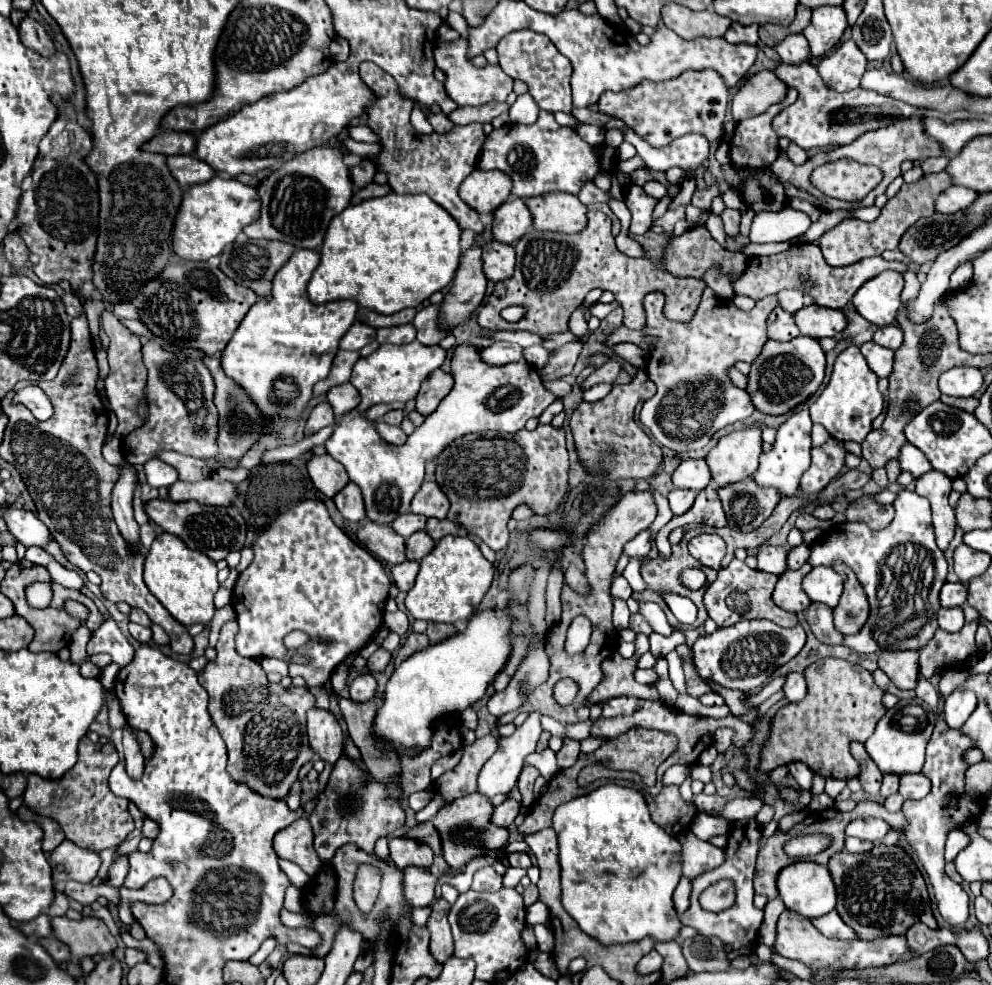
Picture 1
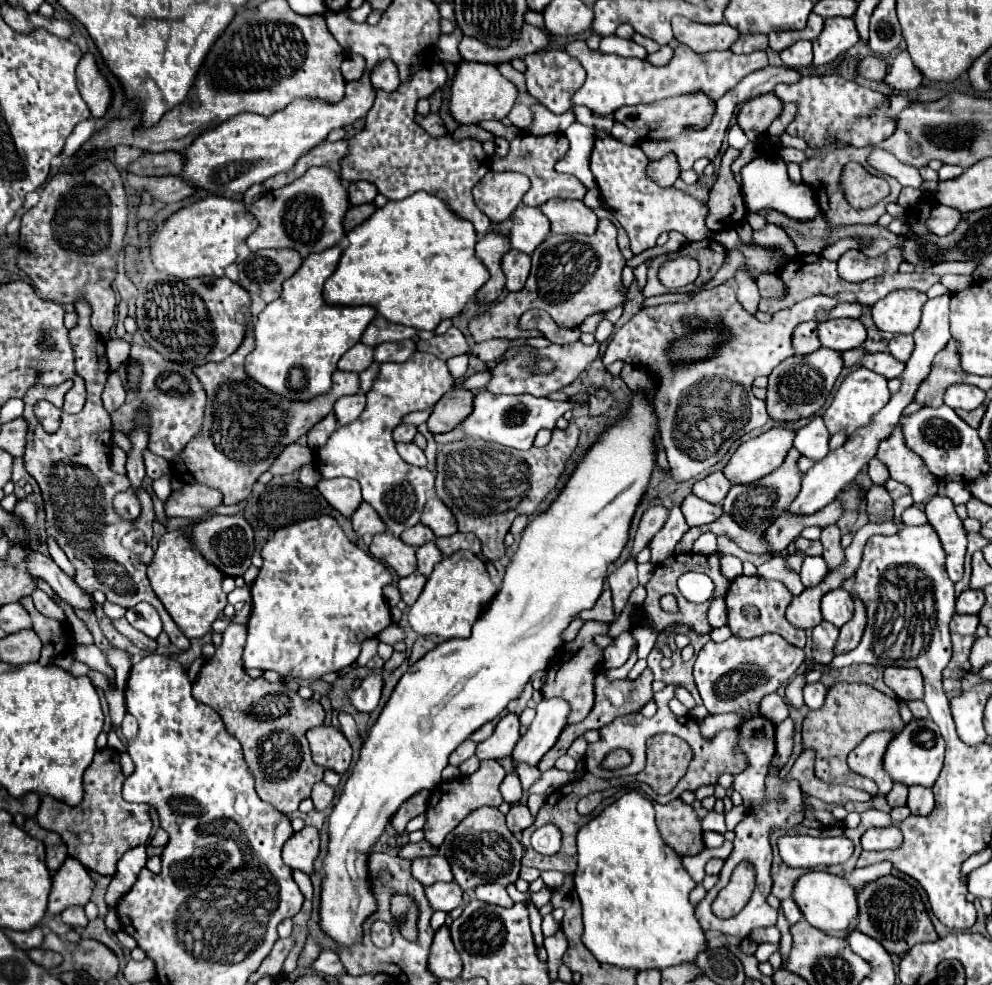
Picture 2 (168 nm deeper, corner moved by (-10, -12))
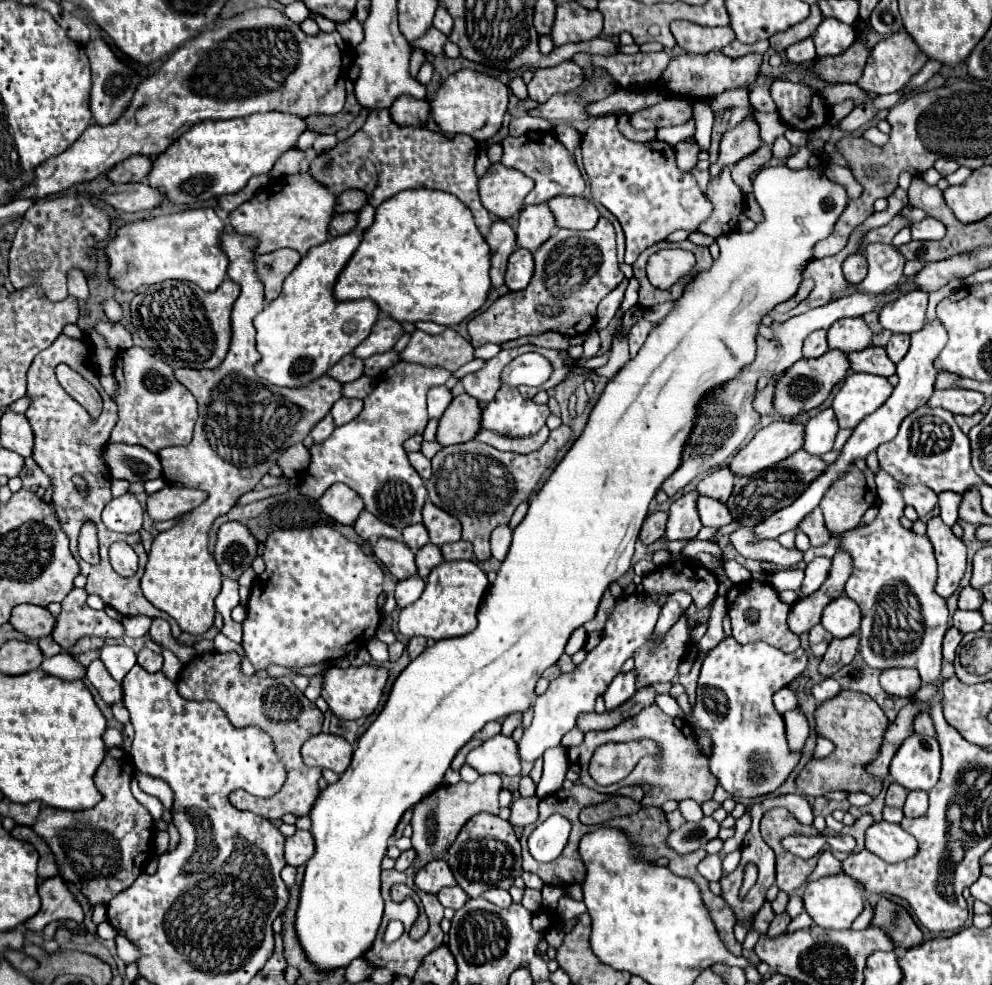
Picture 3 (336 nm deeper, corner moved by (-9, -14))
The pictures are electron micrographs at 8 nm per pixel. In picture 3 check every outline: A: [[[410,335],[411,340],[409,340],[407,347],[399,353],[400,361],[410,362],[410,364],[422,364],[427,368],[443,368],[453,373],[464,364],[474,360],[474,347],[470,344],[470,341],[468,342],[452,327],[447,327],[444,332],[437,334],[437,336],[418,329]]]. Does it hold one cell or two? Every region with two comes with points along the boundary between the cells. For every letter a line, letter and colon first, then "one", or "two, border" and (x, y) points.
A: one

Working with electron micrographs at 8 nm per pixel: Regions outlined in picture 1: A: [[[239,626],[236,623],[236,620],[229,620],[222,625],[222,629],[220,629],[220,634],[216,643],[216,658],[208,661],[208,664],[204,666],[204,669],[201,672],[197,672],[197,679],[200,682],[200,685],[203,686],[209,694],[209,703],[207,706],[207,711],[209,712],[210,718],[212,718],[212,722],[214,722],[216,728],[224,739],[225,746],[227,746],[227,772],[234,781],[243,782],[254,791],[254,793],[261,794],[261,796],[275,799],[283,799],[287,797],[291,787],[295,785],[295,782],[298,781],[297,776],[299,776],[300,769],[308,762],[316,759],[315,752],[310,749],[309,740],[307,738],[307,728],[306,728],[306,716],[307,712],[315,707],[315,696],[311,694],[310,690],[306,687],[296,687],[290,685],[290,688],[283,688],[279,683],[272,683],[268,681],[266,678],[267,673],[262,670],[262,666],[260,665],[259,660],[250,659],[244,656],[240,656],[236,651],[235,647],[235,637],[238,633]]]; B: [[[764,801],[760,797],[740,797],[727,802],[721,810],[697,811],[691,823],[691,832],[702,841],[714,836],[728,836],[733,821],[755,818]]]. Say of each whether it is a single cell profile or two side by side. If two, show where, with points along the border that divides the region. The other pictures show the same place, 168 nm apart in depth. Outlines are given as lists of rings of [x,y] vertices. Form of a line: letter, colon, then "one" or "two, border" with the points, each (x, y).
A: one
B: two, border (706, 812), (714, 816), (726, 818), (731, 822)

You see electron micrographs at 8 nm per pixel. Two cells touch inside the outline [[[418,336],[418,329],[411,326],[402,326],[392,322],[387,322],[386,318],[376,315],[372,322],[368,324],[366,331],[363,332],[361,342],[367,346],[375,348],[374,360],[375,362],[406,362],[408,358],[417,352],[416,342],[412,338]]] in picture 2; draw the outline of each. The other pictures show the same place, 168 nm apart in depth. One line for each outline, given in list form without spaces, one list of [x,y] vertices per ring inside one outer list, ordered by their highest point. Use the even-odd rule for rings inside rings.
[[[376,315],[368,324],[366,331],[363,332],[361,342],[376,348],[383,342],[399,342],[400,340],[416,338],[416,336],[418,336],[418,329],[387,322],[386,318]]]
[[[412,339],[400,340],[399,342],[383,342],[376,346],[374,352],[375,362],[406,362],[408,358],[417,352],[416,342]]]

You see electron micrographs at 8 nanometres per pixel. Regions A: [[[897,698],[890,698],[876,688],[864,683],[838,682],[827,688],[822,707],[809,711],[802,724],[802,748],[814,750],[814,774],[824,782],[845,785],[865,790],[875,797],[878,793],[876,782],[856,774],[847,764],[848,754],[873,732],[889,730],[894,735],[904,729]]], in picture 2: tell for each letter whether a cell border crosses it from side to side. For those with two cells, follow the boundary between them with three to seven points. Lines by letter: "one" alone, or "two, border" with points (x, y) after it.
A: one

